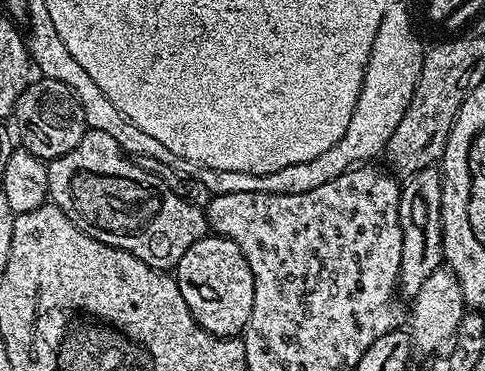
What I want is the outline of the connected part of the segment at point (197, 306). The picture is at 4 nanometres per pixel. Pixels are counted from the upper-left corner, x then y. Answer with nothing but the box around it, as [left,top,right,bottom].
[176,233,254,337]

